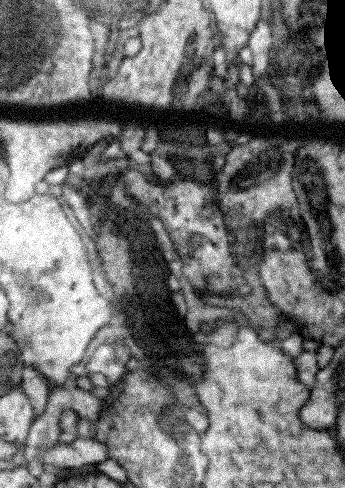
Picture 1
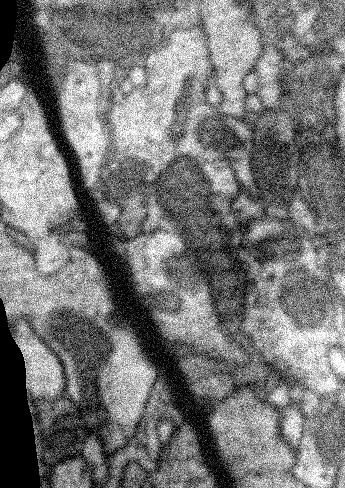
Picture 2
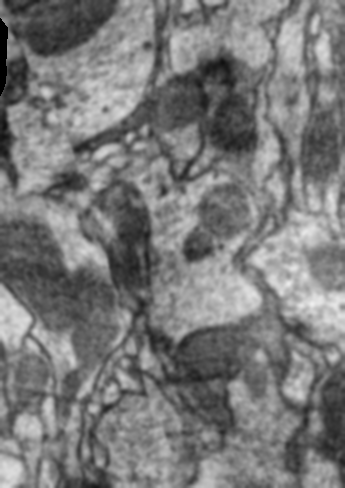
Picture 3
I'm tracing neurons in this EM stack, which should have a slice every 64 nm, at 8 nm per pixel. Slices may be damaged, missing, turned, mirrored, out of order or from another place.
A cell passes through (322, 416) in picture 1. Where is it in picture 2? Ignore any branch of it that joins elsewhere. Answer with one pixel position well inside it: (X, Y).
(325, 445)

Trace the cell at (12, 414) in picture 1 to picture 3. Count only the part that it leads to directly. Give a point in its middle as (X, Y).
(27, 428)

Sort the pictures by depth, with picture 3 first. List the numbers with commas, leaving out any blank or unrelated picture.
3, 2, 1

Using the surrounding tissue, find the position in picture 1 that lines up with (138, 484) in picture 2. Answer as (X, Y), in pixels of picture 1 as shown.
(76, 430)

